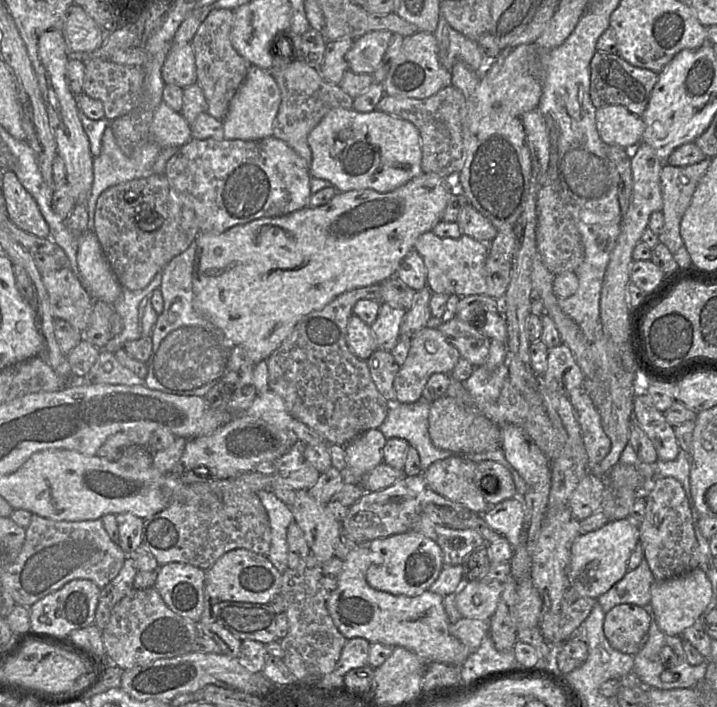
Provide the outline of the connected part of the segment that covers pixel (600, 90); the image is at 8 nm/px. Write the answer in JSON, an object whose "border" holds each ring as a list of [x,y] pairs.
{"border":[[[596,51],[590,62],[590,97],[593,105],[622,105],[634,115],[641,116],[658,80],[658,73],[635,67],[615,53]]]}

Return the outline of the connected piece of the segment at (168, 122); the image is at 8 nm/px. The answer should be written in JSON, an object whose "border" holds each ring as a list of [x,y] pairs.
{"border":[[[162,101],[154,110],[148,138],[161,148],[180,147],[192,138],[191,128],[180,112]]]}

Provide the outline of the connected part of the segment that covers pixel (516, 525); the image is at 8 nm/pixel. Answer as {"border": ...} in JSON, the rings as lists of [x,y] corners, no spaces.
{"border":[[[519,497],[504,500],[482,514],[487,525],[517,545],[525,526],[525,507]]]}

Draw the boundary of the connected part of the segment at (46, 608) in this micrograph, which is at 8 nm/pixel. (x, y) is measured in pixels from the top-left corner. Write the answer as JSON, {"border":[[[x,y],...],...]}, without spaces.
{"border":[[[86,579],[72,580],[29,607],[30,632],[55,641],[67,642],[69,634],[94,624],[101,588]]]}

